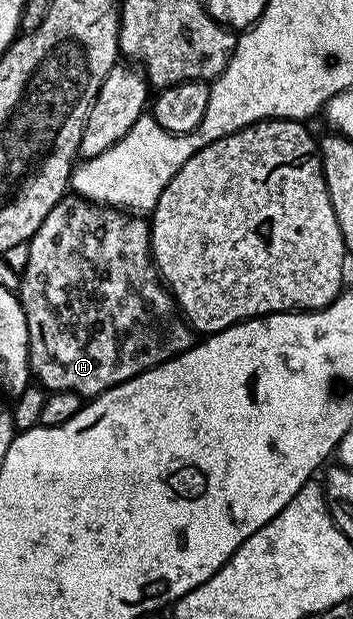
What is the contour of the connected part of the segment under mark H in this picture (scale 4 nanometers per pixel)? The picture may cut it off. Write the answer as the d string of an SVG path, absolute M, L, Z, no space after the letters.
M67 194L57 202L57 206L53 206L53 210L49 210L45 222L41 222L39 229L31 235L28 248L29 260L18 277L17 295L25 310L25 322L29 330L31 374L44 389L53 392L75 392L84 398L94 398L100 396L102 392L108 392L113 386L123 384L126 380L132 380L135 376L147 372L150 368L156 368L166 360L172 360L174 356L179 356L191 347L193 329L177 311L175 300L167 291L155 268L155 261L151 259L151 229L146 219L128 214L118 208L93 204L82 196Z

